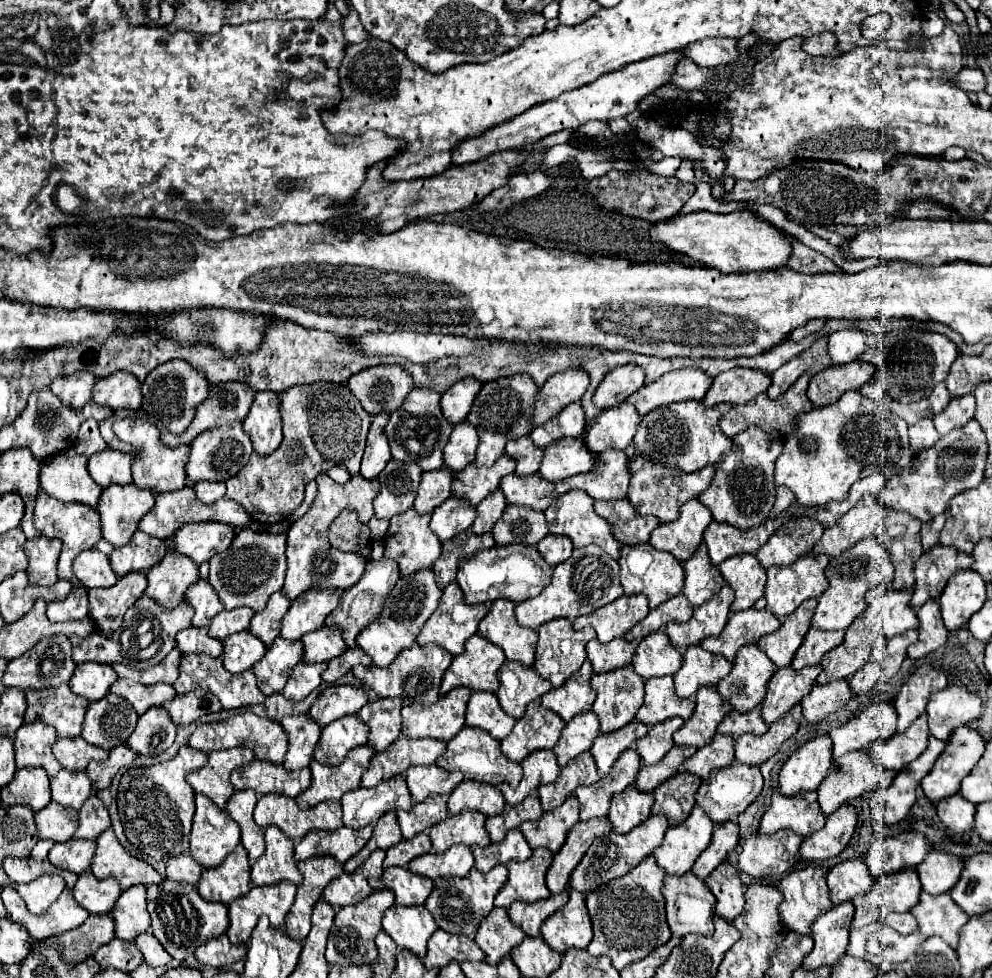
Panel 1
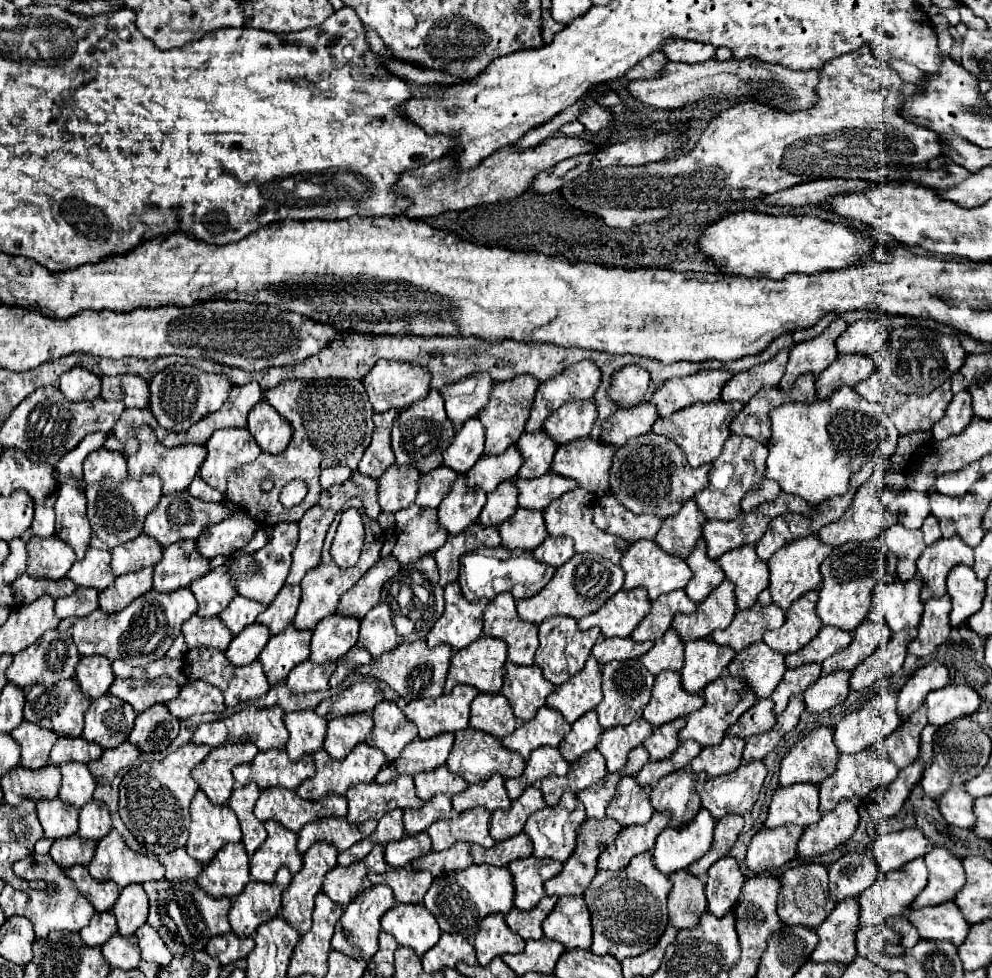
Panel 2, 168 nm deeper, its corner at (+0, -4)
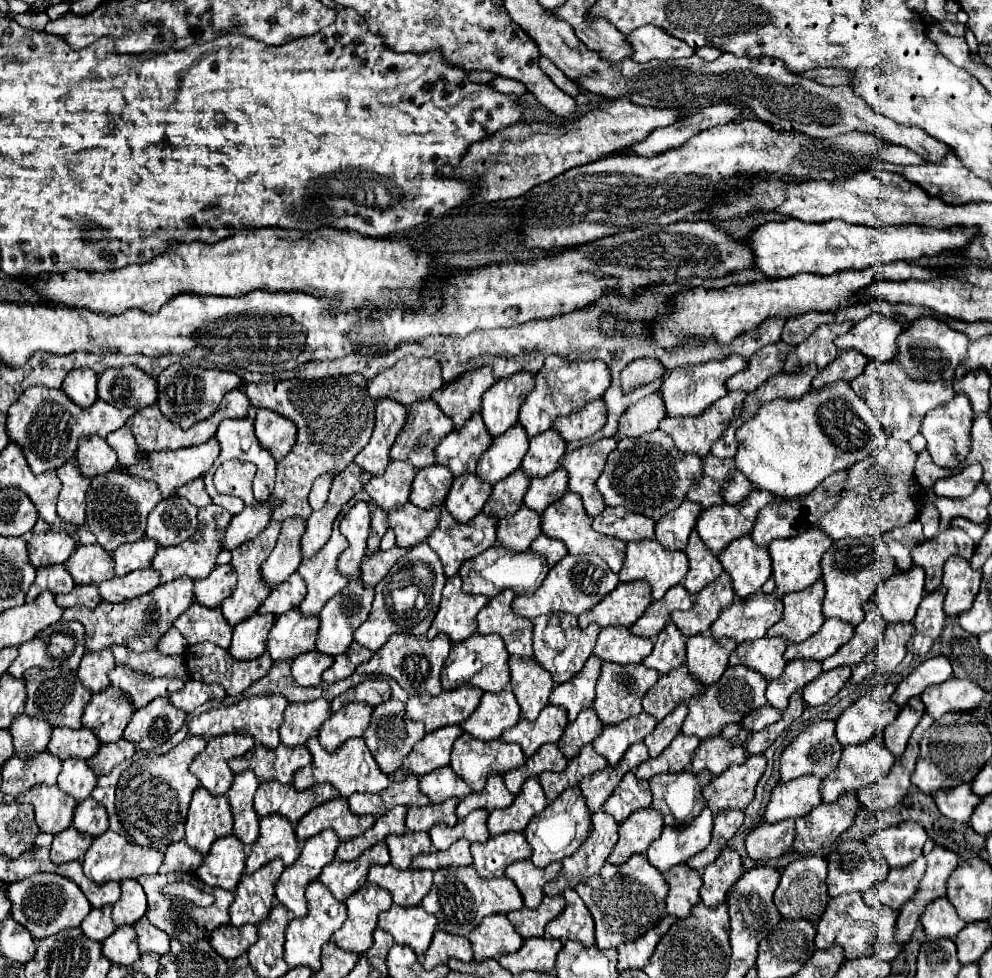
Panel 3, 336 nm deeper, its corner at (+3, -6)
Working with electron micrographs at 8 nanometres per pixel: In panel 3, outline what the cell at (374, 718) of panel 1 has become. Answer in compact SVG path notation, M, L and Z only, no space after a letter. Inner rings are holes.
M389 699L381 705L377 705L373 709L373 719L371 719L371 725L369 729L363 733L363 739L365 739L365 745L369 747L369 751L375 755L375 761L379 763L381 771L391 775L401 763L403 763L403 757L411 751L411 747L421 741L425 737L425 729L423 729L423 723L415 723L415 721L409 721L405 717L405 703L397 701L397 699Z

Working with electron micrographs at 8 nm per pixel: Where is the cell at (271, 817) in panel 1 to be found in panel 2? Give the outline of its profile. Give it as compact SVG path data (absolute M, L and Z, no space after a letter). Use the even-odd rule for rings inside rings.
M284 787L264 789L254 805L260 821L274 819L286 829L298 833L306 823L322 817L346 817L346 797L326 795L322 801L304 801L296 791Z

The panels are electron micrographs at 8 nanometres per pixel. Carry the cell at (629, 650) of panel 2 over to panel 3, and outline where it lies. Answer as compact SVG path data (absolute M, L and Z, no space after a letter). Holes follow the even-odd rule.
M603 627L593 653L601 661L611 663L641 663L653 649L647 637L635 637L625 627Z

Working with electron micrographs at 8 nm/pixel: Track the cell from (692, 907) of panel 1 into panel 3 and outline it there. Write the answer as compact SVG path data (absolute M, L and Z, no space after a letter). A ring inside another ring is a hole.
M677 865L669 869L663 877L669 883L667 913L675 915L677 919L685 919L691 913L691 907L695 907L701 901L701 875L689 869L687 865Z

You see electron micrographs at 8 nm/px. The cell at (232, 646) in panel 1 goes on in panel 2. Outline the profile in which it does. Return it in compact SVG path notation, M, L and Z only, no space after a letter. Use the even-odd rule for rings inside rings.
M252 623L252 625L244 627L238 633L238 637L232 639L232 643L226 651L226 657L234 665L250 665L252 661L258 659L258 655L266 647L268 639L270 639L270 629L266 629L266 625Z

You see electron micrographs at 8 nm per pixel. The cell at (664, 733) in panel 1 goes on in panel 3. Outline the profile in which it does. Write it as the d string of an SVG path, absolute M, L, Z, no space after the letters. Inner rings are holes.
M681 703L673 713L669 713L663 721L657 723L655 731L651 735L647 735L645 745L649 749L649 757L659 757L661 751L681 733L681 723L687 715L687 705Z

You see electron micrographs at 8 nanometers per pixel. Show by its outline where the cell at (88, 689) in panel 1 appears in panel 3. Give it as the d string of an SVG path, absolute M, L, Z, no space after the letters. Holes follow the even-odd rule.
M109 649L95 651L95 653L85 653L81 659L81 665L77 669L77 675L81 683L91 691L99 693L109 685L107 673L115 667L115 659Z

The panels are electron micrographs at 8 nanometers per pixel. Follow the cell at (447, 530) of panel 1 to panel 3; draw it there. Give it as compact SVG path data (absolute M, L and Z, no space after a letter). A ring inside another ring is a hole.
M467 473L455 477L443 507L453 515L457 523L467 523L481 513L489 495L491 495L491 485L483 483L477 475Z

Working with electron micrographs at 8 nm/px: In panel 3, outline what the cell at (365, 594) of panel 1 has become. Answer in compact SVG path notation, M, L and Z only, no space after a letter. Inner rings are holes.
M393 547L389 551L379 551L379 553L363 559L363 563L361 563L363 585L375 587L389 573L389 569L397 563L397 559L401 559L405 553L407 553L407 549Z

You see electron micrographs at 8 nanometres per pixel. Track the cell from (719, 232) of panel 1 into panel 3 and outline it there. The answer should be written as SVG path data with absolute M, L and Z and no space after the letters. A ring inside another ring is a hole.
M799 219L787 221L769 221L755 227L749 233L747 247L753 253L753 269L761 271L769 279L793 277L797 273L815 273L815 275L831 275L843 269L865 269L877 263L891 261L915 261L923 255L935 255L941 251L961 249L967 239L975 233L975 229L925 229L925 227L867 227L867 225L847 225L843 221L825 221L825 223L805 223Z

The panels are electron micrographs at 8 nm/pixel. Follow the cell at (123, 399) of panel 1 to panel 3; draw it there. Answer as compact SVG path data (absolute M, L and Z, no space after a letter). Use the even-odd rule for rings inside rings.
M133 365L101 373L97 391L99 399L115 407L143 409L157 401L157 381Z

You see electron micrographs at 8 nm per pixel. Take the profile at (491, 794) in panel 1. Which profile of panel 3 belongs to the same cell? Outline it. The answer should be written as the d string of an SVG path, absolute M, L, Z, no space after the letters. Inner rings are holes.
M489 775L487 777L487 785L483 791L479 793L471 793L467 797L463 797L455 809L457 817L463 819L467 813L471 813L473 809L503 809L509 807L513 803L513 795L507 791L503 777L501 775Z

